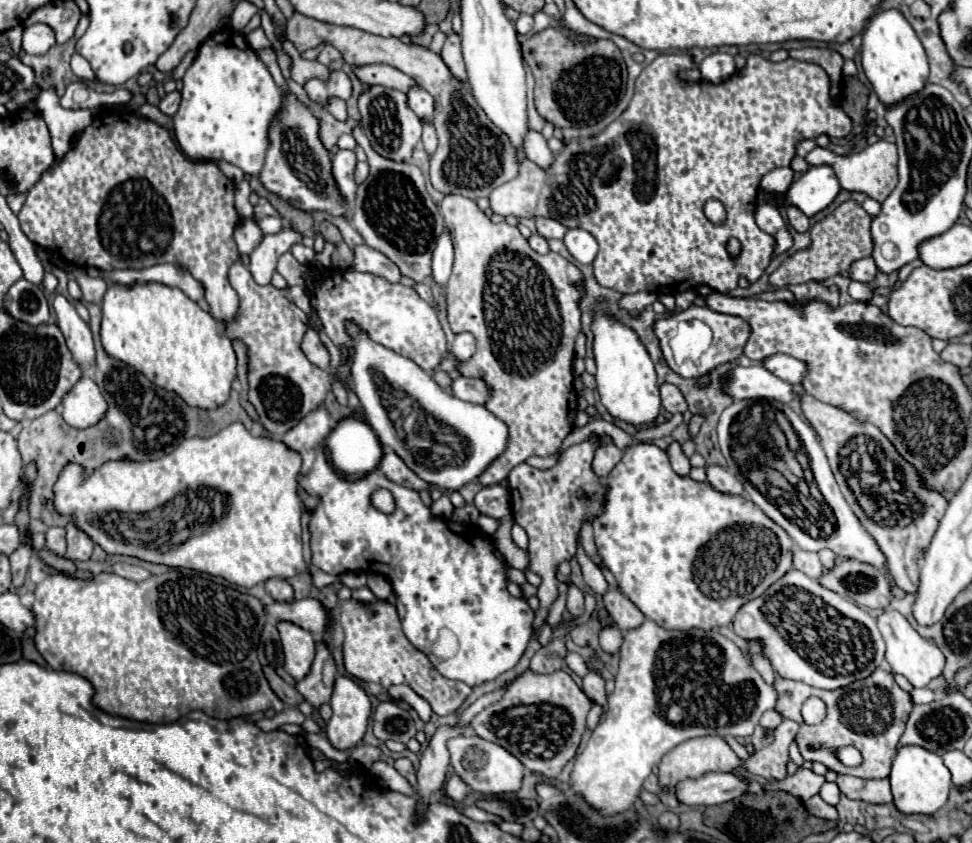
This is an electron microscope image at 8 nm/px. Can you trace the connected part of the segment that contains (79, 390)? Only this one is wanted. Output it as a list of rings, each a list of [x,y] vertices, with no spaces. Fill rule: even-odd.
[[[82,378],[64,398],[62,416],[72,428],[90,428],[106,416],[108,404],[94,380]]]

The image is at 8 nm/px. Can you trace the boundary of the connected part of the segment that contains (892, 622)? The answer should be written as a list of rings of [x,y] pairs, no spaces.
[[[890,610],[890,612],[880,614],[878,626],[880,626],[882,638],[886,642],[886,656],[884,658],[890,664],[894,674],[902,674],[914,688],[926,688],[932,678],[942,674],[944,654],[940,652],[940,648],[934,642],[922,638],[900,612]]]

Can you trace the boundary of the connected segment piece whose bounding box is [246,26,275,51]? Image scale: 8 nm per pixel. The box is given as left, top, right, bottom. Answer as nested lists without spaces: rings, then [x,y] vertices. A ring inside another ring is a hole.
[[[261,26],[250,32],[250,34],[246,36],[246,39],[249,46],[255,51],[258,51],[262,48],[272,48],[273,51],[275,51],[273,44],[266,37]]]

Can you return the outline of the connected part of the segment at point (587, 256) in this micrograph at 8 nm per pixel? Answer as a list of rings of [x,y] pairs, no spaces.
[[[572,228],[564,236],[564,244],[568,246],[570,254],[580,262],[580,264],[592,264],[596,254],[598,254],[598,244],[594,236],[582,228]]]

